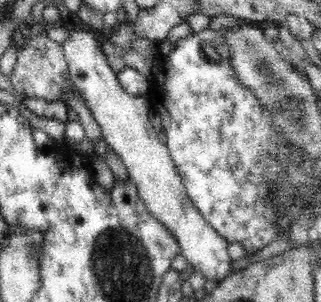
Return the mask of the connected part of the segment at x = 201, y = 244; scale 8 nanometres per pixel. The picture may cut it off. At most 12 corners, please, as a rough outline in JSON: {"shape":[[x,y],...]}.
{"shape":[[68,23],[77,93],[180,255],[218,283],[229,243],[189,201],[149,121],[93,29]]}

